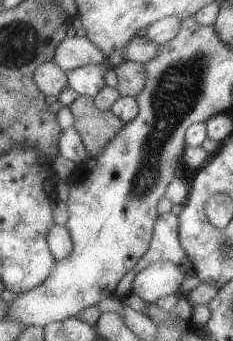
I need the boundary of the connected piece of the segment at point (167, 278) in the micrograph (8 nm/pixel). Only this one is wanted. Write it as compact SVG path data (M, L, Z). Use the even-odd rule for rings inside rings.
M171 261L153 262L135 275L131 292L146 304L154 303L161 296L178 294L184 277L182 268Z

